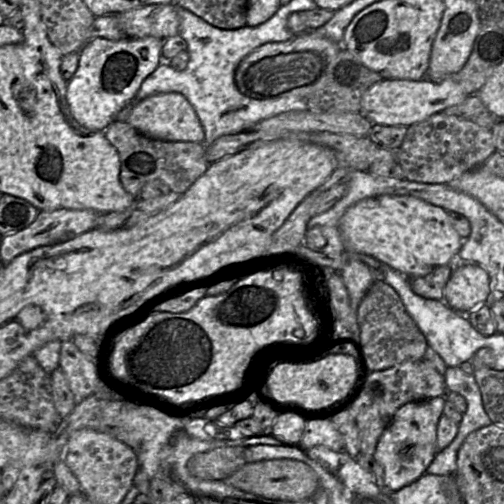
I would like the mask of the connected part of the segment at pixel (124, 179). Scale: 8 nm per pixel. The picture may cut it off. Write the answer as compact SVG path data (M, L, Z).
M113 121L104 135L117 150L120 160L119 179L124 189L137 198L147 182L159 181L177 194L185 193L208 169L207 145L200 142L163 141L141 134L127 122Z

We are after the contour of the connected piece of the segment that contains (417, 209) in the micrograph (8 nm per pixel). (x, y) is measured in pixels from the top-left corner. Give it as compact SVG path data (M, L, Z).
M380 195L363 199L346 210L339 228L348 253L369 255L408 278L425 276L439 266L448 265L463 244L447 210L413 196Z

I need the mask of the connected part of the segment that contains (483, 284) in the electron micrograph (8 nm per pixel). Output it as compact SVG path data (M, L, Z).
M469 264L453 270L443 291L443 300L450 307L464 312L489 304L491 299L489 274L478 264Z

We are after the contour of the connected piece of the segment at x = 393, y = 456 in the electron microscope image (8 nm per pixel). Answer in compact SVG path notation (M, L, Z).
M437 396L402 405L380 436L374 459L384 469L385 490L395 492L420 478L437 450L437 424L443 415L446 397Z

